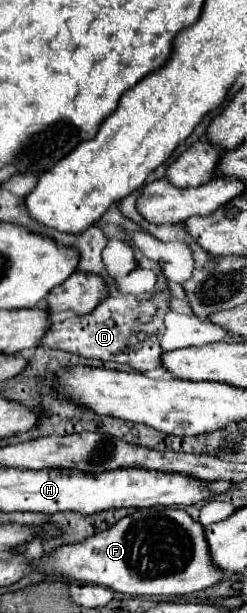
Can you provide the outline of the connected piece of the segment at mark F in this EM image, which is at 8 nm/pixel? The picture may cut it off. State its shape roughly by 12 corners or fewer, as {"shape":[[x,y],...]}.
{"shape":[[144,508],[34,572],[184,596],[222,572],[202,524]]}

